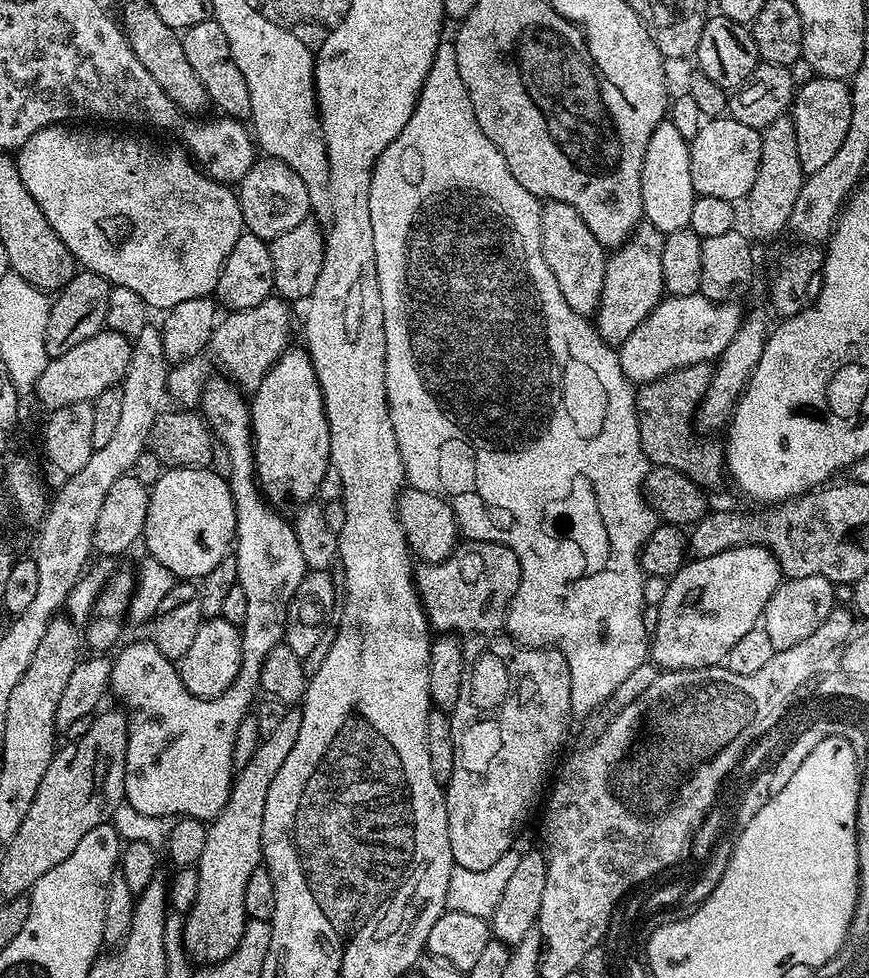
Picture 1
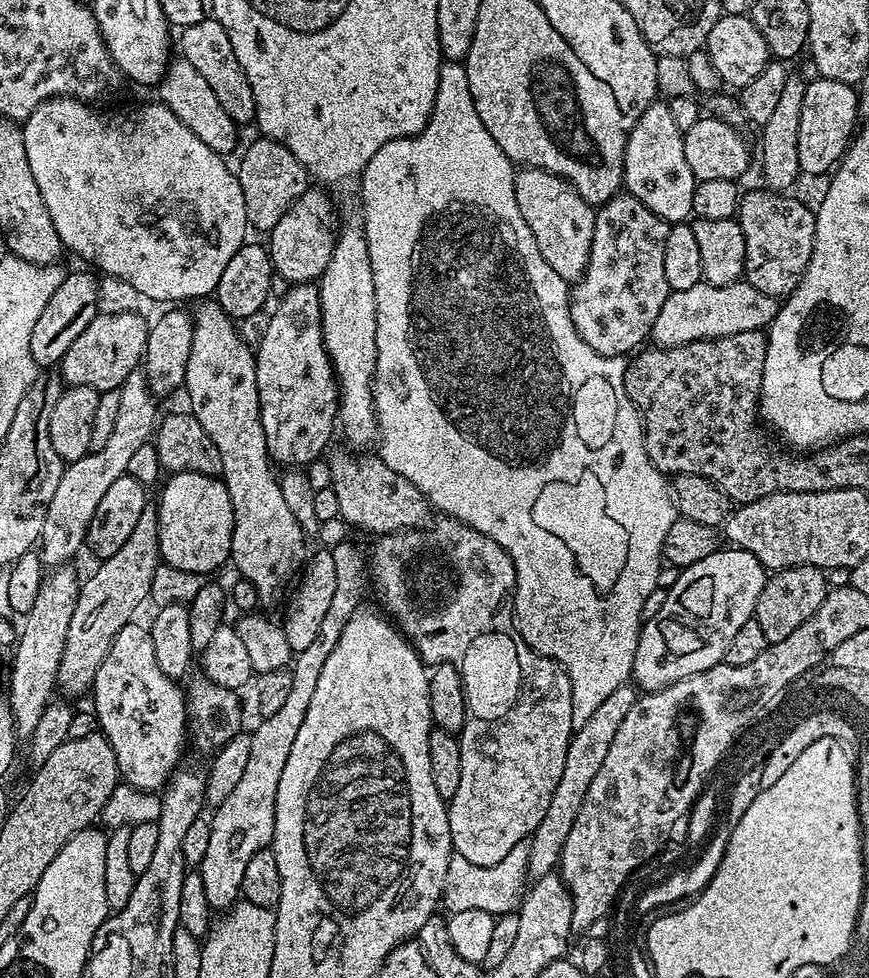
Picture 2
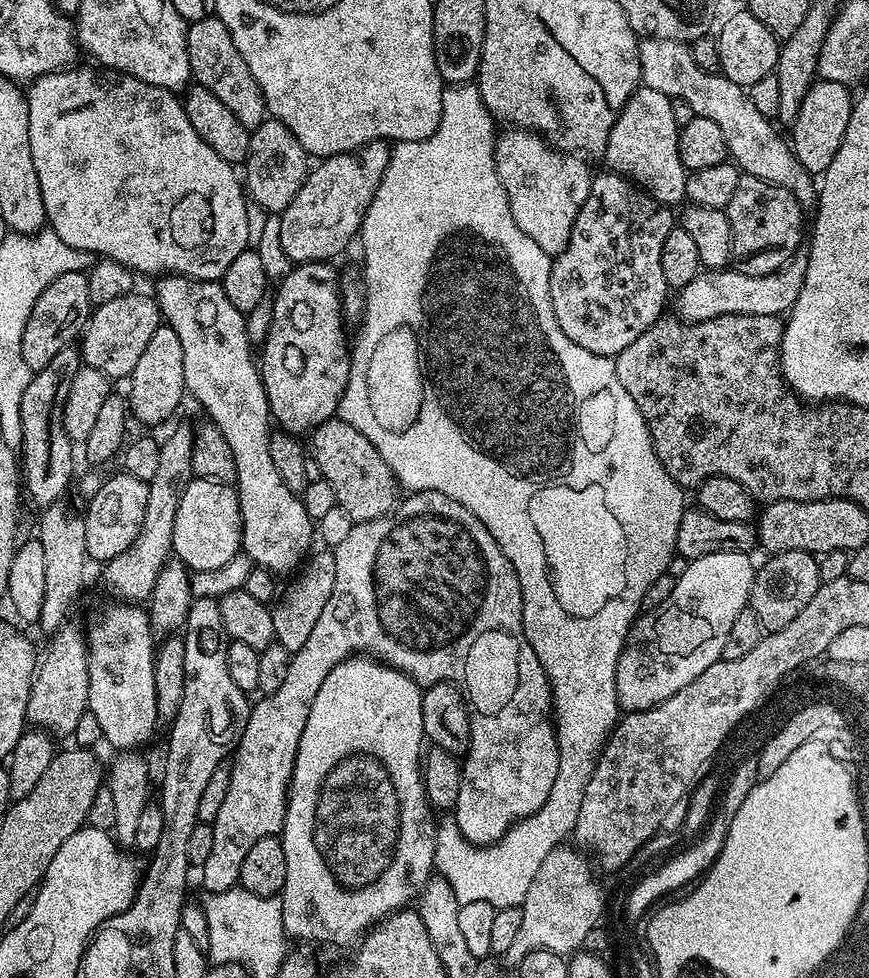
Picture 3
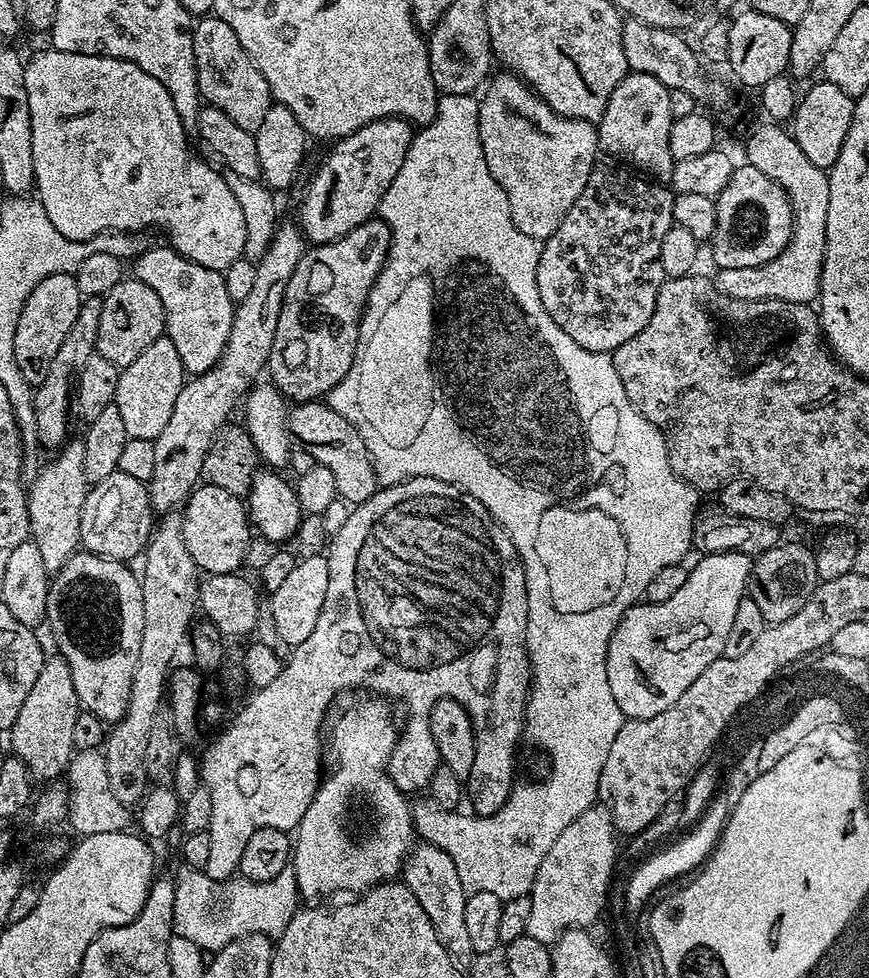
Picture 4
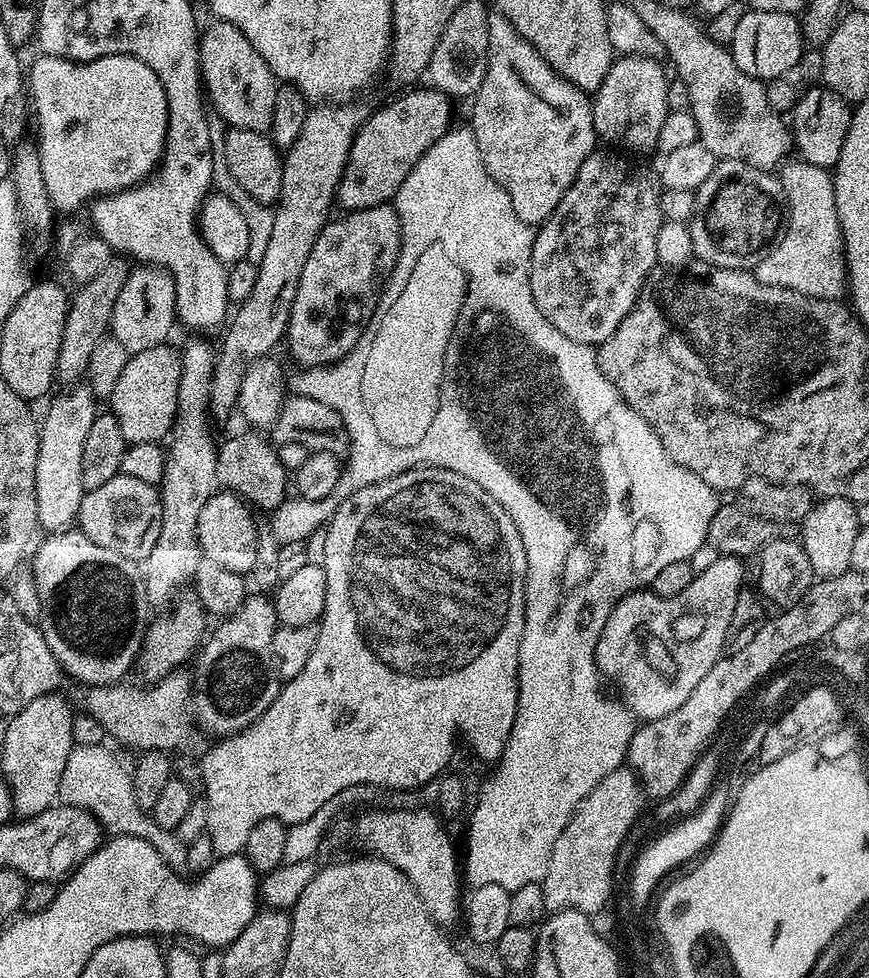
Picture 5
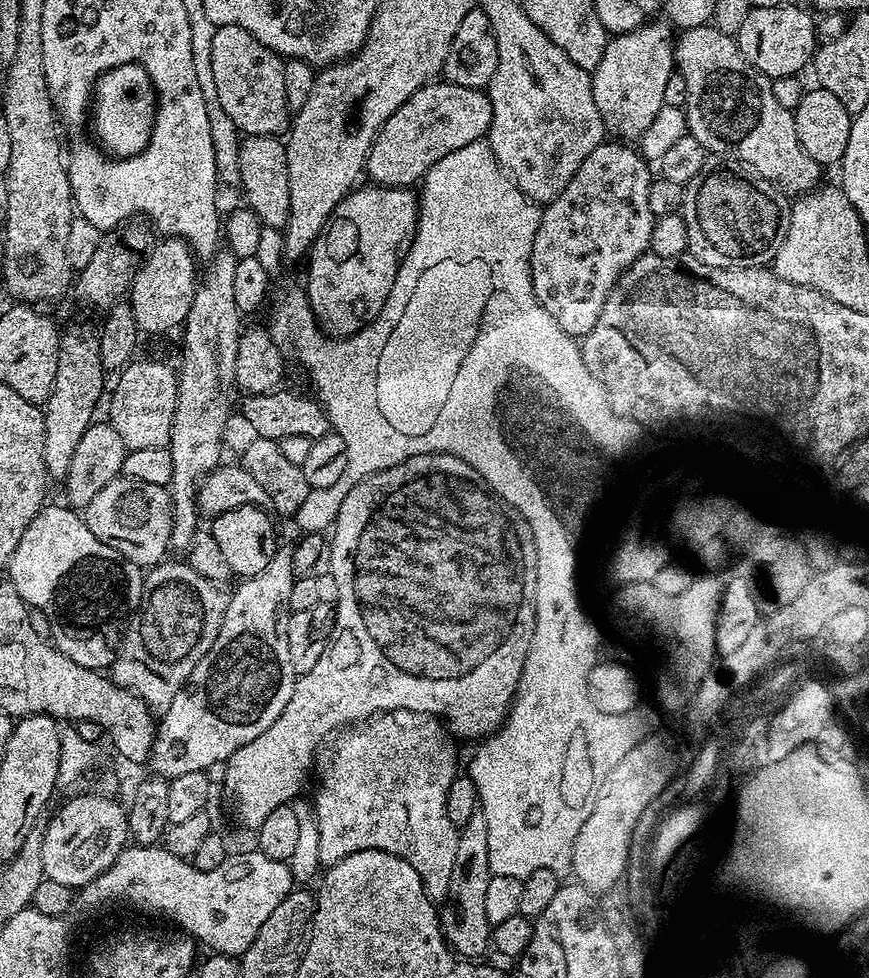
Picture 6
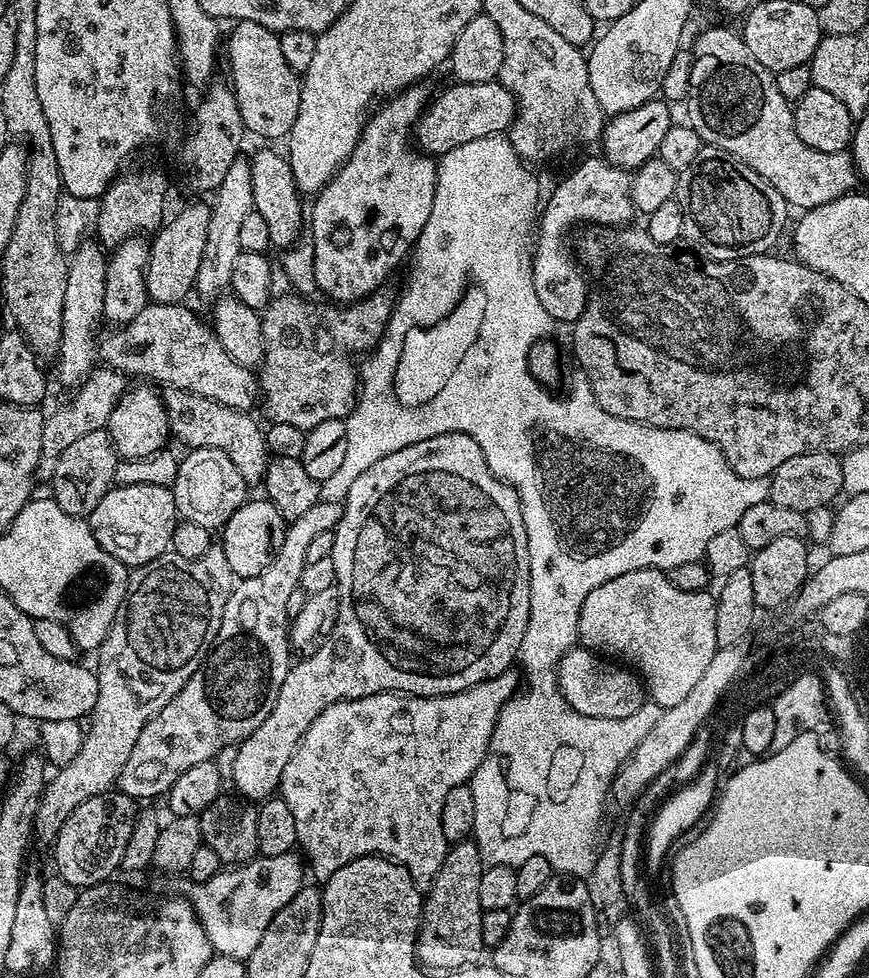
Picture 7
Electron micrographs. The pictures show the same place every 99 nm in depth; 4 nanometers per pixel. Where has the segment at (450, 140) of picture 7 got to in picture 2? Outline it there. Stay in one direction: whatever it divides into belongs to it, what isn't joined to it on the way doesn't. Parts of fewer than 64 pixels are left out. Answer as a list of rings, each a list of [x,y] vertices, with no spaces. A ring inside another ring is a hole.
[[[310,186],[294,203],[278,226],[267,233],[266,247],[272,260],[272,270],[277,277],[288,280],[289,285],[310,284],[319,281],[320,276],[330,263],[330,254],[334,254],[338,235],[338,212],[333,197],[323,187]]]

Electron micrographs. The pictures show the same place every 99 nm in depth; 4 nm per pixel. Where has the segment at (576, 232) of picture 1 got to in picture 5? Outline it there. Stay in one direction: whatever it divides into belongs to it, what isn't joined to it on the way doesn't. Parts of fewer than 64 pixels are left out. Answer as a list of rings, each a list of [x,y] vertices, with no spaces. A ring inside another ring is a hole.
[[[493,11],[489,15],[488,33],[488,69],[474,97],[476,105],[472,108],[470,127],[490,178],[506,190],[510,206],[514,206],[514,214],[518,214],[522,222],[539,226],[554,214],[558,202],[562,202],[566,190],[570,190],[578,170],[582,170],[582,162],[586,162],[591,152],[597,151],[592,102],[589,93],[575,88],[569,80],[556,73],[546,58],[542,58],[542,54],[538,54],[538,50],[534,50],[518,30],[514,30],[502,13]]]

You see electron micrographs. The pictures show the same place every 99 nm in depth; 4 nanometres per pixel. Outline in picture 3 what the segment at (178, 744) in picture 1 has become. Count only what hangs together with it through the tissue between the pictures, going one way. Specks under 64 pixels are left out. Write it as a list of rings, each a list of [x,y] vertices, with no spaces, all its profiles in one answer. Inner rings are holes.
[[[164,274],[159,277],[155,281],[156,284],[156,292],[154,291],[154,299],[157,304],[160,306],[160,315],[163,319],[168,323],[169,326],[174,330],[174,334],[178,334],[179,341],[182,342],[182,374],[184,375],[184,386],[189,397],[193,396],[194,399],[197,400],[198,403],[204,407],[204,412],[209,421],[218,426],[218,430],[222,430],[222,438],[226,438],[226,446],[230,446],[230,454],[234,458],[234,470],[236,471],[236,479],[234,481],[234,494],[238,498],[238,502],[240,503],[240,543],[242,545],[242,551],[246,553],[250,559],[252,559],[253,565],[258,568],[265,568],[266,571],[279,574],[279,572],[290,572],[289,574],[295,573],[297,569],[301,567],[302,561],[309,555],[310,549],[308,547],[312,544],[312,528],[314,528],[314,521],[312,521],[309,516],[306,514],[306,506],[304,505],[303,499],[297,493],[292,492],[290,490],[290,486],[286,486],[286,482],[282,482],[282,478],[278,474],[278,469],[274,466],[274,461],[270,458],[270,450],[268,449],[268,437],[270,435],[270,427],[268,428],[268,424],[270,425],[270,413],[268,410],[268,399],[266,398],[266,390],[264,389],[264,377],[260,375],[260,370],[257,364],[257,361],[254,359],[254,352],[252,356],[252,348],[254,348],[253,343],[248,339],[248,325],[246,323],[245,313],[239,312],[238,310],[234,310],[234,305],[230,303],[230,298],[226,298],[226,294],[224,293],[224,285],[223,283],[214,281],[214,280],[195,280],[194,278],[190,278],[189,276],[177,276],[175,274]],[[112,602],[109,608],[104,608],[86,627],[86,643],[88,645],[88,711],[94,714],[94,718],[98,718],[98,723],[102,725],[102,734],[107,743],[113,744],[113,749],[116,750],[136,750],[144,744],[152,735],[155,734],[158,728],[158,707],[155,705],[155,684],[154,684],[154,633],[152,624],[148,621],[147,611],[143,607],[137,606],[132,602]]]

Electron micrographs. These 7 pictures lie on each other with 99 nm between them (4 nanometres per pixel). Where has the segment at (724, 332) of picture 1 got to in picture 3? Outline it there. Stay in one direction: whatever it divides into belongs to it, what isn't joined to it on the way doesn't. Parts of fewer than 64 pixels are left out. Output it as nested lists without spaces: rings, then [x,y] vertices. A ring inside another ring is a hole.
[[[797,254],[787,260],[777,272],[771,272],[765,276],[751,276],[735,270],[702,270],[696,275],[694,282],[679,289],[677,296],[680,297],[676,300],[677,310],[675,311],[679,319],[689,324],[701,324],[703,320],[713,320],[726,314],[770,314],[783,317],[794,306],[798,294],[802,294],[802,282],[806,278],[807,265],[807,255]]]

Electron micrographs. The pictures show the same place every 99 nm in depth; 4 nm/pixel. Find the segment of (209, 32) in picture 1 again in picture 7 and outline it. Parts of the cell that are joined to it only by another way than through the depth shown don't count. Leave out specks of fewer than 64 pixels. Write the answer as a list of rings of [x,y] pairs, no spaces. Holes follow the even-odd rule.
[[[238,20],[231,25],[232,33],[227,33],[226,36],[226,48],[228,44],[228,76],[227,79],[230,81],[230,87],[234,98],[238,102],[238,114],[242,114],[242,122],[244,123],[245,129],[249,133],[252,132],[256,136],[261,136],[264,142],[272,142],[268,140],[280,140],[283,141],[287,137],[288,131],[294,126],[294,118],[298,118],[298,102],[300,101],[300,81],[301,77],[296,73],[290,66],[290,62],[286,62],[285,56],[282,54],[282,42],[280,41],[279,35],[272,32],[266,26],[262,26],[258,22],[250,22],[249,20]]]

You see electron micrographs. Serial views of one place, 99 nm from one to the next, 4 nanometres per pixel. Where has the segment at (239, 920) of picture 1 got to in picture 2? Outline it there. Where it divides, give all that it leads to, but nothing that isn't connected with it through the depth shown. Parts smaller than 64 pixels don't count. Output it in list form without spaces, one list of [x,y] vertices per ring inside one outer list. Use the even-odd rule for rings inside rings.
[[[340,544],[331,551],[335,561],[337,585],[330,608],[322,620],[320,633],[303,654],[293,659],[290,665],[293,682],[286,702],[275,714],[267,720],[261,720],[251,729],[250,758],[247,759],[246,770],[243,771],[238,786],[234,787],[234,792],[210,816],[210,847],[207,848],[206,858],[202,858],[198,870],[206,886],[206,902],[210,902],[214,910],[231,909],[241,899],[242,873],[246,871],[246,865],[250,863],[250,858],[254,858],[254,854],[258,854],[258,850],[271,845],[278,781],[286,767],[290,746],[294,746],[294,738],[298,738],[298,726],[302,726],[306,718],[306,706],[314,695],[314,686],[318,686],[320,672],[316,669],[316,660],[324,664],[326,658],[330,658],[330,650],[334,650],[346,622],[362,604],[360,591],[364,588],[364,560],[360,557],[359,550],[352,544]]]

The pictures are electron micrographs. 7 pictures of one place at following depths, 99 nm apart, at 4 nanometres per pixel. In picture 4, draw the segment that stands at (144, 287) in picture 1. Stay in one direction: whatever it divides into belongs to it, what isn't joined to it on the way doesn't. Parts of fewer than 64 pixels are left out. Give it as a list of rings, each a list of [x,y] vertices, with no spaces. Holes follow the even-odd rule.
[[[36,52],[27,57],[24,65],[24,81],[26,82],[26,98],[30,102],[30,130],[32,131],[32,145],[34,146],[34,174],[35,191],[41,206],[46,210],[46,218],[54,222],[54,230],[71,240],[95,241],[99,232],[113,228],[116,232],[140,232],[143,228],[165,228],[168,231],[167,243],[178,254],[182,254],[190,262],[198,262],[198,266],[206,266],[215,272],[224,273],[235,262],[245,255],[249,247],[246,242],[246,222],[234,193],[230,186],[226,186],[224,172],[219,167],[211,168],[204,160],[199,160],[188,149],[189,129],[184,127],[178,110],[174,110],[174,98],[151,74],[146,74],[142,66],[134,62],[126,62],[109,56],[91,56],[77,52]]]

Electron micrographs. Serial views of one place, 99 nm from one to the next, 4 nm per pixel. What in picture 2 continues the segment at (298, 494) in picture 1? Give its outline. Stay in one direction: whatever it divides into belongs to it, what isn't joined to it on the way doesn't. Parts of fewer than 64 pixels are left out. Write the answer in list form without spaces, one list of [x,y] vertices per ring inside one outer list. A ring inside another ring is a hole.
[[[315,283],[293,284],[287,290],[289,292],[281,298],[276,313],[268,316],[268,325],[255,349],[258,402],[269,456],[277,465],[307,466],[325,455],[324,447],[331,442],[332,431],[337,431],[340,390],[336,387],[336,372],[324,345],[319,287]]]

